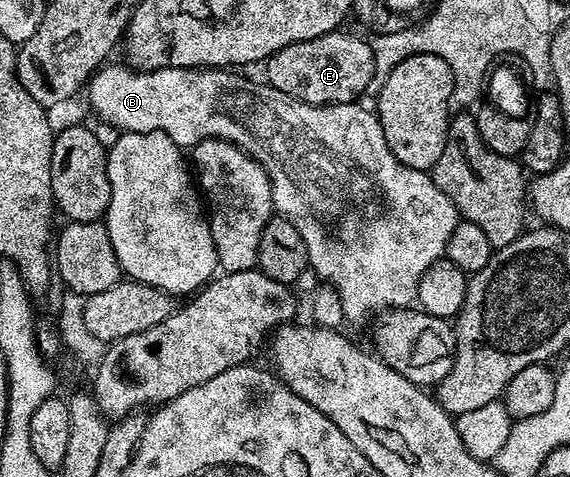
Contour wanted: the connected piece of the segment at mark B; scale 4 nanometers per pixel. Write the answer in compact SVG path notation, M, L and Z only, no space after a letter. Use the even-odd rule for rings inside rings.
M107 63L103 65L102 68L99 69L98 72L95 73L88 82L88 93L90 89L90 105L95 109L96 112L98 112L98 116L96 117L99 122L106 122L114 126L115 129L121 131L122 133L163 133L164 135L168 135L168 139L172 139L180 147L193 147L200 144L202 140L216 139L230 141L232 144L237 145L239 149L242 149L243 152L247 153L250 157L254 157L255 160L257 160L259 164L262 165L264 171L267 173L268 179L270 180L271 199L273 201L273 208L276 210L277 216L286 217L288 219L288 223L292 223L292 227L296 227L296 231L300 231L300 239L304 239L304 247L306 248L306 260L308 262L309 268L312 270L312 273L314 269L315 275L318 277L323 277L321 280L325 282L327 286L330 286L335 290L335 292L338 293L339 301L343 304L343 315L349 324L352 323L354 325L362 325L366 320L367 324L371 318L387 309L405 309L407 307L413 306L418 299L418 284L420 283L420 275L422 275L424 271L428 269L428 267L432 267L432 263L443 260L448 239L452 235L454 228L458 226L460 214L458 212L458 208L456 208L454 205L454 201L452 199L448 199L448 195L444 195L444 191L440 191L440 187L436 187L433 176L431 176L429 172L420 169L413 169L412 167L404 167L404 163L400 163L396 159L396 155L392 155L392 151L384 139L384 131L378 122L377 112L375 112L373 108L365 109L365 107L362 106L362 103L319 105L317 103L311 103L308 101L298 101L292 95L285 94L284 91L278 90L272 85L263 83L262 81L261 83L258 81L249 81L248 78L237 77L237 75L234 73L237 72L227 71L222 67L166 68L139 72L137 69L131 68L130 65L126 63L121 63L121 65L113 65L113 63Z

